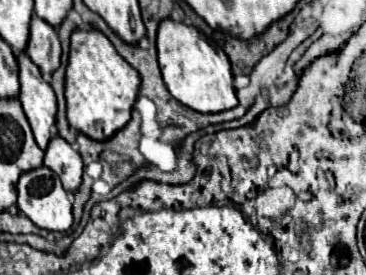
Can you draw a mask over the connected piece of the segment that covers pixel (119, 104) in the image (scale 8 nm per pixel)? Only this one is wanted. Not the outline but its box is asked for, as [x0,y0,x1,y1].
[64,29,140,141]

